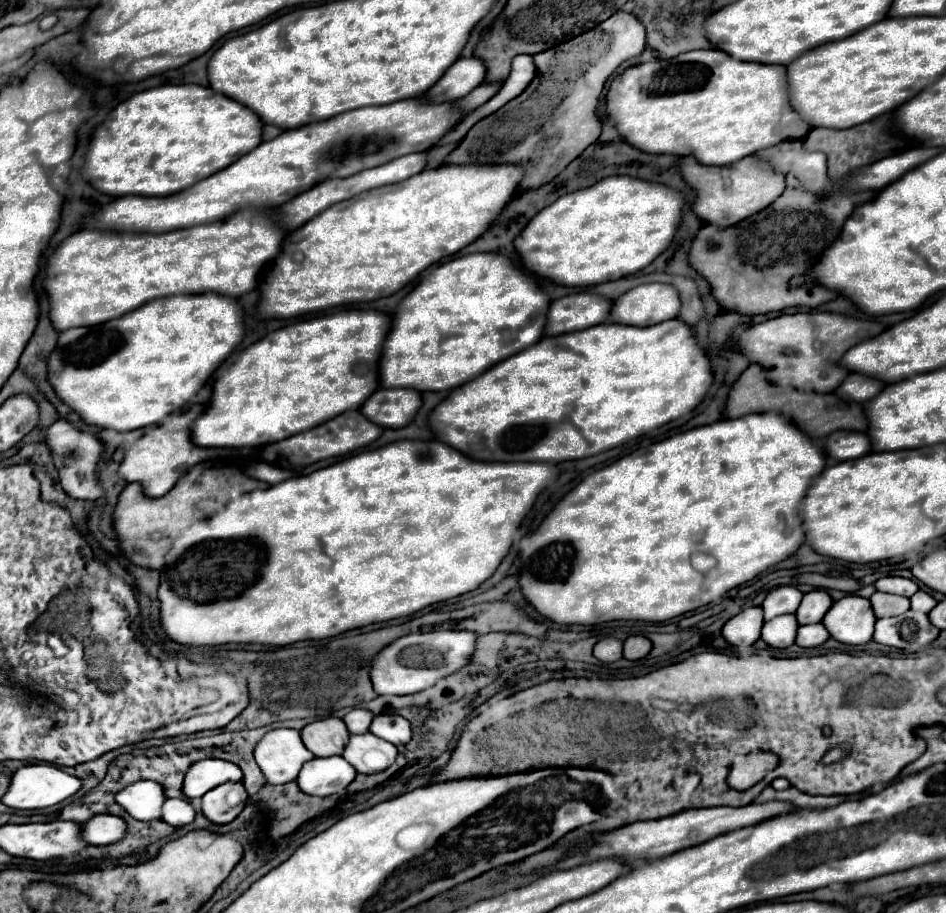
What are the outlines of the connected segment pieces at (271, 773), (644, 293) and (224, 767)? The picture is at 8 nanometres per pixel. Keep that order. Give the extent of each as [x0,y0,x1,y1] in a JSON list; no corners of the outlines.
[[253,729,313,785],[609,283,681,325],[183,759,243,799]]

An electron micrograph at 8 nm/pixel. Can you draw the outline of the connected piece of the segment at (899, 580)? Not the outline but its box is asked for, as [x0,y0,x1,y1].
[875,577,919,597]

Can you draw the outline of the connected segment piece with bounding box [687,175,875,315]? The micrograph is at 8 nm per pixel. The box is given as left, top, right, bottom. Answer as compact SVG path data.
M789 175L783 195L761 213L755 213L729 229L703 225L691 243L687 261L709 281L713 297L727 311L737 311L741 315L765 315L787 307L817 309L839 295L815 283L789 289L789 279L793 275L807 273L819 255L841 233L851 211L869 201L873 195L875 193L839 193L821 201L811 193L805 193L799 181Z

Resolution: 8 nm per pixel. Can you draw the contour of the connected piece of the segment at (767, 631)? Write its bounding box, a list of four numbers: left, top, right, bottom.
[761,615,797,647]

